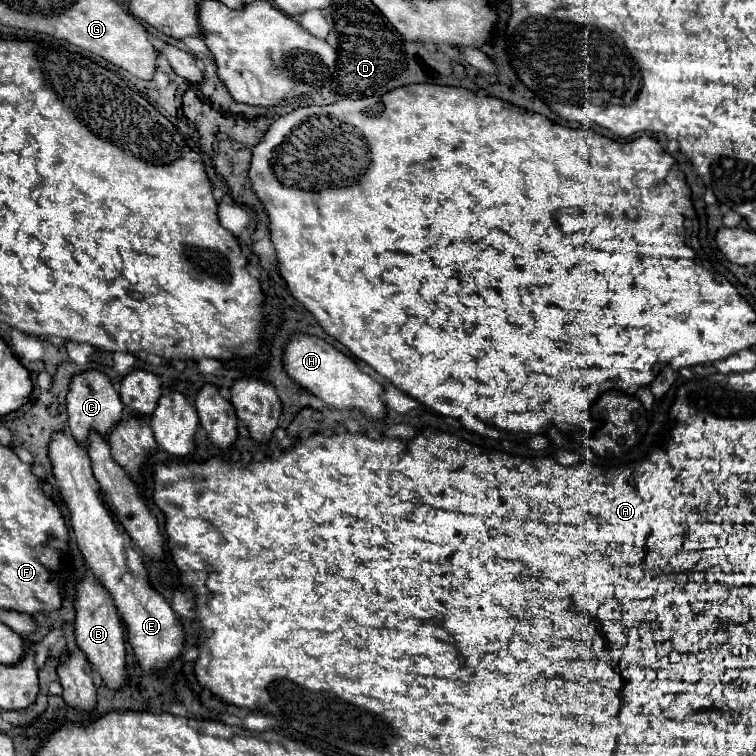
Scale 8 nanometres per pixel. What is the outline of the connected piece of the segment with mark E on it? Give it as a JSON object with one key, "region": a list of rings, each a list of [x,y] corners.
{"region":[[[58,430],[50,438],[48,456],[52,462],[52,474],[56,478],[60,496],[70,512],[70,524],[76,534],[76,544],[84,554],[86,566],[98,580],[102,580],[102,586],[110,592],[120,616],[124,618],[130,632],[128,640],[134,648],[140,666],[144,670],[168,666],[182,652],[182,624],[170,604],[150,586],[140,552],[134,548],[130,536],[126,536],[122,524],[118,524],[118,518],[106,506],[100,492],[100,484],[92,474],[86,446],[74,440],[68,430]]]}

